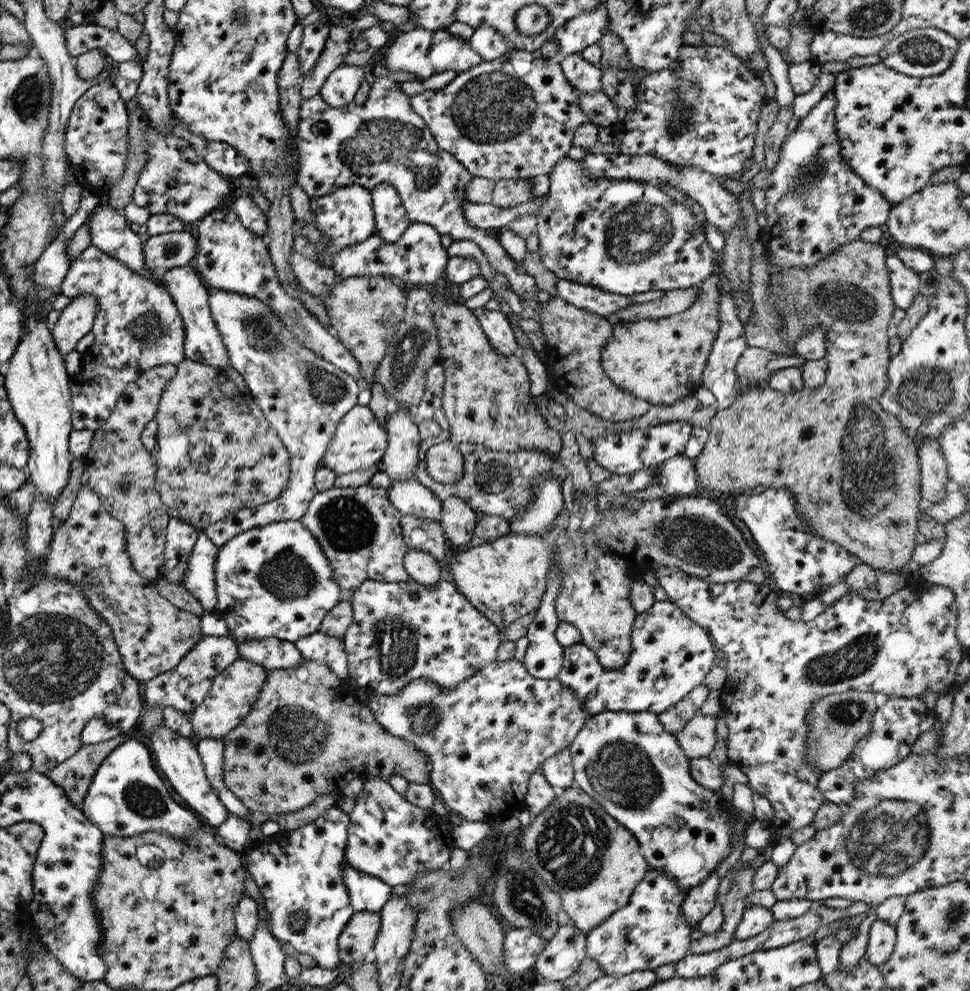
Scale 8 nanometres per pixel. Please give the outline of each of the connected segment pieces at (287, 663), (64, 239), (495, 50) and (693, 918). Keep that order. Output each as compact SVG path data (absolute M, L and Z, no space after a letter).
M263 638L237 643L238 658L260 664L265 670L293 668L304 658L291 642L277 638Z
M83 190L80 194L79 208L70 216L60 228L58 235L51 241L34 262L34 269L30 276L36 286L44 286L45 289L53 291L55 295L60 293L62 278L65 278L70 265L66 248L75 229L79 228L88 214L98 205L98 197Z
M475 27L468 44L475 53L479 54L482 61L495 60L517 50L507 45L503 35L494 29L483 27Z
M715 870L711 871L705 881L691 887L684 895L684 901L681 905L682 917L690 924L699 923L699 921L714 906L716 898L716 889L720 881Z

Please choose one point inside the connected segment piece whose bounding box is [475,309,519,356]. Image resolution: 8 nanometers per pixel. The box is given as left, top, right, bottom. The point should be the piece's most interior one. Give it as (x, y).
(496, 327)

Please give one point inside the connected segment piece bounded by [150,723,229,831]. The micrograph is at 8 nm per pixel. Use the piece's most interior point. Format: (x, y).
(177, 758)

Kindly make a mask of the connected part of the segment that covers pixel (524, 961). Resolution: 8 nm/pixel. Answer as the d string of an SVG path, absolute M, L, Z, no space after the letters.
M508 928L503 937L502 963L508 972L524 975L533 968L545 946L528 928Z

